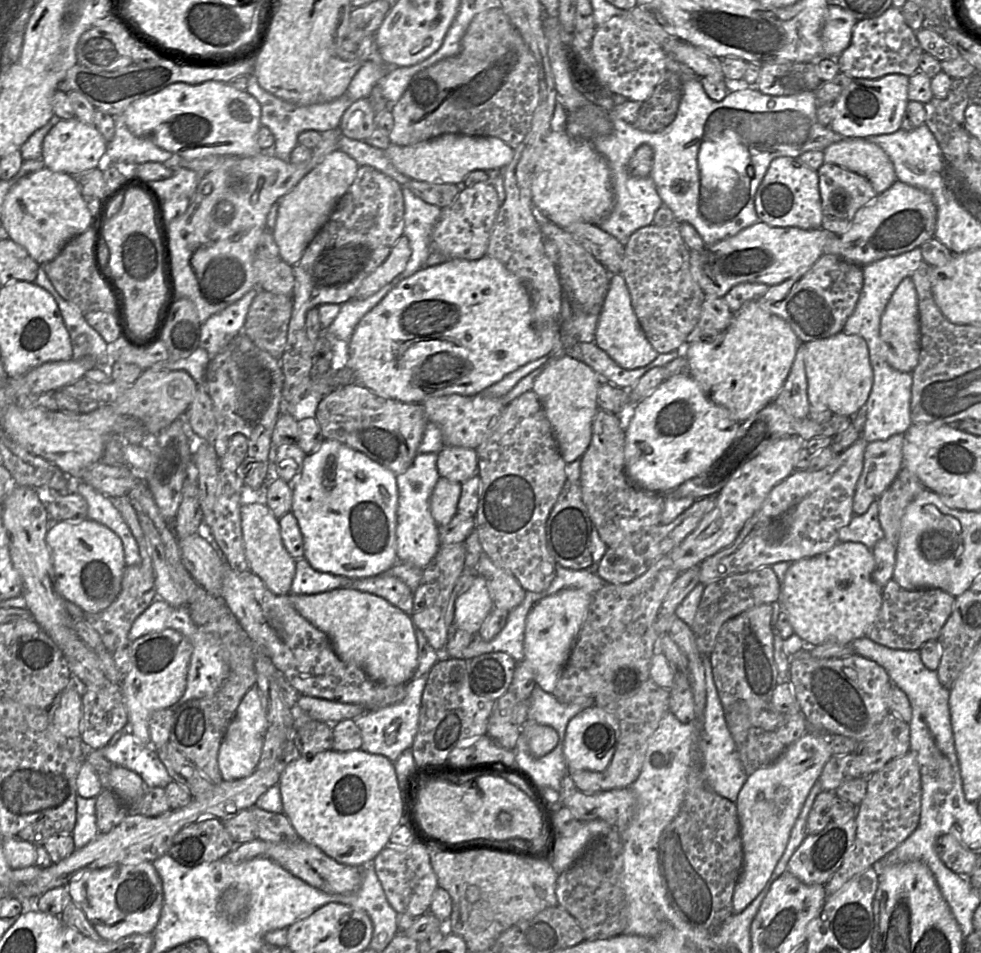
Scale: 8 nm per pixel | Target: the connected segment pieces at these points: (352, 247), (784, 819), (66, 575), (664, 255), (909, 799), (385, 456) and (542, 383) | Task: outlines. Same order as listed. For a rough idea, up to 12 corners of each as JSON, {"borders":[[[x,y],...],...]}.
{"borders":[[[371,166],[295,275],[281,413],[313,387],[308,311],[343,305],[403,235],[402,185]],[[807,732],[748,775],[735,802],[741,913],[764,889],[832,757]],[[89,518],[53,522],[54,585],[84,613],[121,591],[123,544]],[[680,222],[625,245],[621,275],[652,347],[686,345],[705,292]],[[915,753],[867,780],[855,840],[827,897],[916,829]],[[359,383],[315,419],[337,440],[404,473],[429,423],[421,404]],[[569,356],[534,381],[563,460],[590,445],[602,379]]]}

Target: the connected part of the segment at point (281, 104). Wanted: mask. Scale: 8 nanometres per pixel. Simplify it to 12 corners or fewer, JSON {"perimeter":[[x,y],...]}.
{"perimeter":[[248,77],[261,105],[261,126],[275,138],[273,154],[289,160],[305,130],[338,129],[353,101],[298,105]]}

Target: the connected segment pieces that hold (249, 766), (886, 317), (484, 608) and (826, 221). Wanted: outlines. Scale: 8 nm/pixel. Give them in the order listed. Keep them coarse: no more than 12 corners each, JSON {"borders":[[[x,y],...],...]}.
{"borders":[[[254,686],[219,749],[224,781],[257,769],[269,722]],[[905,277],[880,321],[883,356],[912,373],[919,361],[918,298]],[[477,574],[455,600],[453,626],[476,635],[493,607]],[[824,162],[821,228],[837,235],[878,193],[868,178]]]}

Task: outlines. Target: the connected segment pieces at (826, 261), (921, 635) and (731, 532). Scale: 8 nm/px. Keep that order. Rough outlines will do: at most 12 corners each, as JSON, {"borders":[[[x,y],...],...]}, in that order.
{"borders":[[[823,254],[757,299],[801,342],[843,330],[862,266]],[[890,579],[867,632],[892,648],[937,640],[955,597]],[[783,437],[748,461],[669,553],[682,573],[731,545],[803,441]]]}

